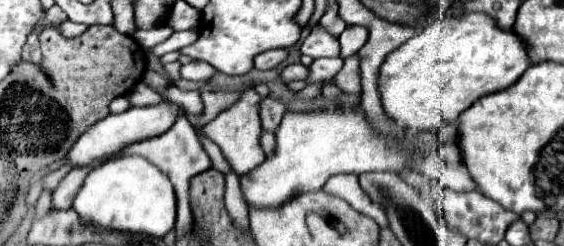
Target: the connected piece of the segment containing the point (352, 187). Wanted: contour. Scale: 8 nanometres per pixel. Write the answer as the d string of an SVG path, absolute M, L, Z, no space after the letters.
M334 175L324 185L326 193L332 193L344 199L352 209L362 215L368 215L378 223L378 227L390 227L386 209L380 203L374 203L358 183L358 175Z

